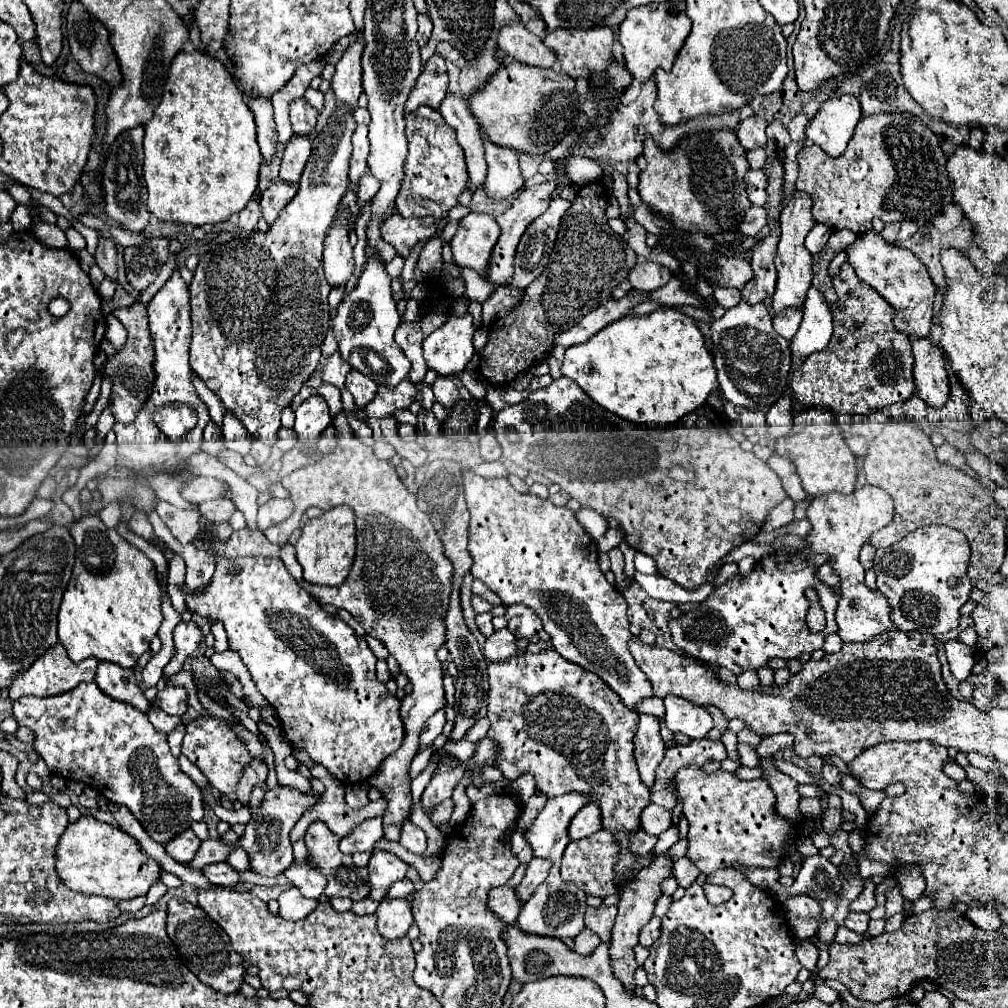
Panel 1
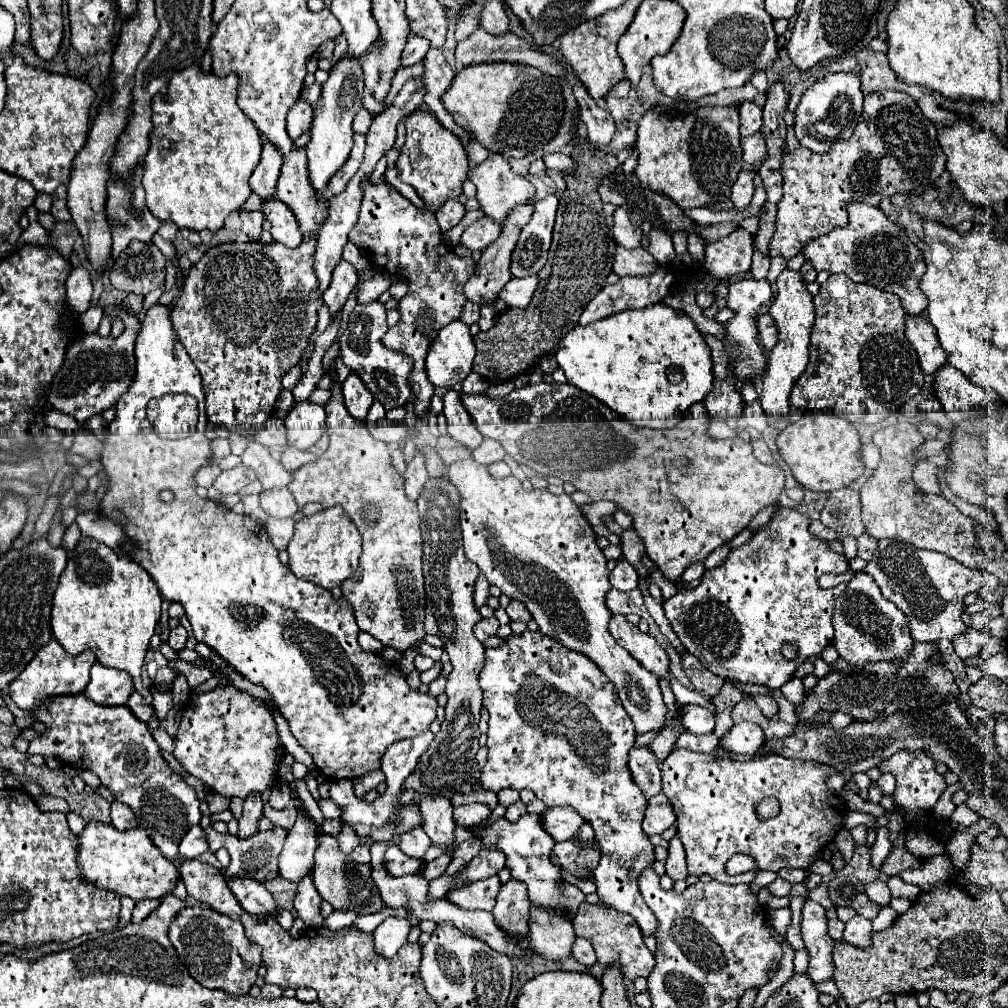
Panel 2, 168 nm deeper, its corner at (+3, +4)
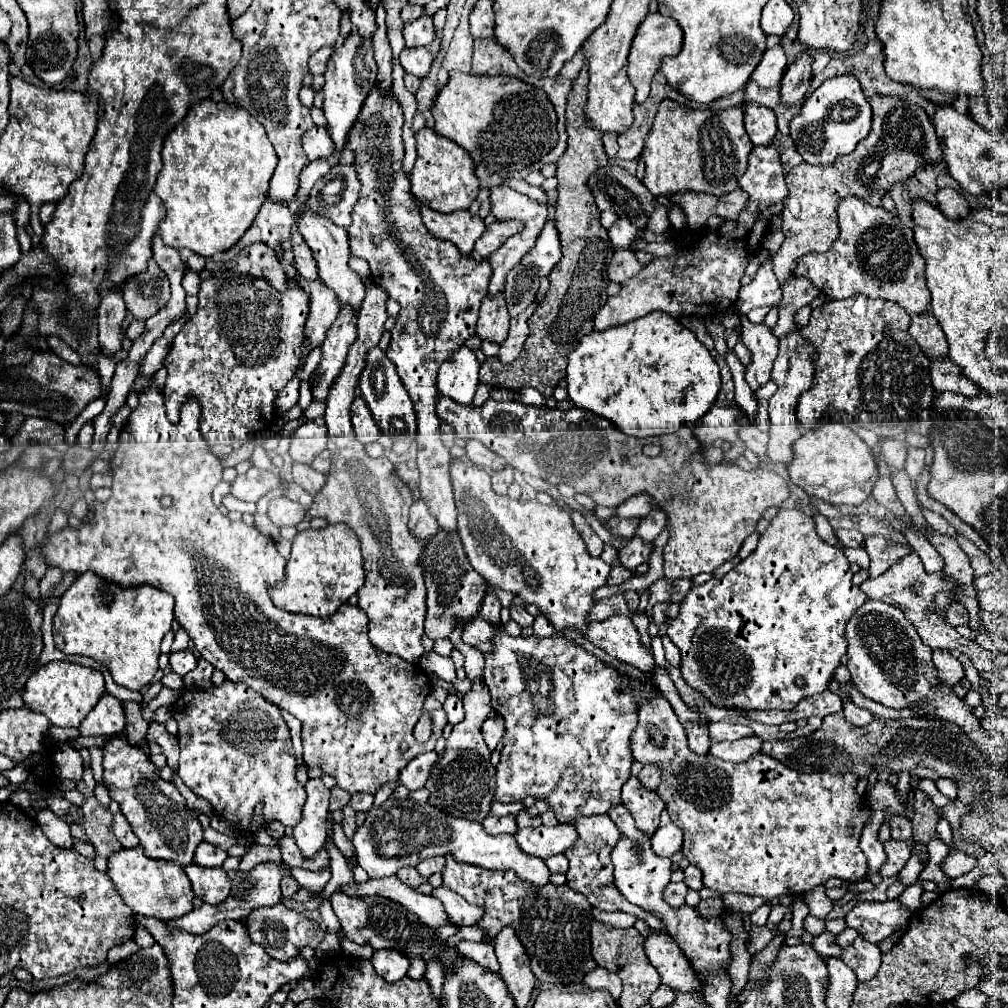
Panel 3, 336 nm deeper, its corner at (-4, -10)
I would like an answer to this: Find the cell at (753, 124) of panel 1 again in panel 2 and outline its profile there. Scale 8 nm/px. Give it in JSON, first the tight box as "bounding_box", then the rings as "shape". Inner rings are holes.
{"bounding_box":[739,102,763,136],"shape":[[[743,102],[739,106],[739,116],[741,116],[741,136],[751,136],[761,130],[761,114],[763,108],[757,106],[755,102]]]}

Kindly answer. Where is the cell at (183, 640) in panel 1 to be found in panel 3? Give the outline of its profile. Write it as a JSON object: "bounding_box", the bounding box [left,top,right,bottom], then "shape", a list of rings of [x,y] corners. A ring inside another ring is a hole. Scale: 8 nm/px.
{"bounding_box":[170,650,196,674],"shape":[[[180,650],[180,652],[174,652],[170,654],[170,668],[176,672],[176,674],[188,674],[190,670],[196,668],[196,656],[190,652],[190,650]]]}

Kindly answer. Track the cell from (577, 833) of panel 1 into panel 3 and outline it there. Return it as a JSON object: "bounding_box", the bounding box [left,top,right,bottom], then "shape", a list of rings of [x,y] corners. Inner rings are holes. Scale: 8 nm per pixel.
{"bounding_box":[514,824,578,860],"shape":[[[558,824],[554,828],[522,828],[514,834],[514,838],[526,854],[546,860],[548,856],[560,854],[562,850],[570,848],[576,842],[578,834],[572,824]]]}

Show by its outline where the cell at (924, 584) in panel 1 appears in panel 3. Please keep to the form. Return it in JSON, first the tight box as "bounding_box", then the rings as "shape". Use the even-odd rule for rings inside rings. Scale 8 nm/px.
{"bounding_box":[860,552,1004,672],"shape":[[[916,552],[908,554],[902,558],[902,562],[896,562],[892,568],[888,568],[882,576],[878,578],[868,578],[866,582],[860,584],[860,590],[866,594],[866,598],[872,598],[872,600],[882,600],[882,602],[888,602],[896,608],[900,608],[906,618],[914,624],[914,628],[918,630],[922,642],[926,642],[926,646],[930,646],[932,650],[934,648],[944,648],[944,650],[958,650],[962,654],[966,654],[972,662],[974,662],[974,668],[978,672],[1000,672],[1000,668],[1004,666],[1000,660],[1002,660],[1002,654],[998,652],[990,652],[982,646],[978,646],[976,642],[968,640],[968,638],[962,638],[954,626],[946,624],[944,622],[944,616],[938,616],[936,614],[936,608],[934,608],[934,596],[940,592],[940,590],[946,590],[950,594],[954,594],[954,600],[956,598],[956,592],[958,588],[950,582],[946,582],[942,578],[944,574],[942,572],[934,572],[934,574],[926,574],[920,558]]]}

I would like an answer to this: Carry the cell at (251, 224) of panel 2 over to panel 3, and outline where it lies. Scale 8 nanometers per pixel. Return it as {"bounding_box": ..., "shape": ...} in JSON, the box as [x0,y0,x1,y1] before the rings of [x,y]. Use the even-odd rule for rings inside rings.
{"bounding_box":[250,242,286,292],"shape":[[[256,242],[250,246],[250,276],[254,278],[266,278],[266,282],[270,282],[270,286],[274,286],[278,292],[286,290],[286,276],[284,270],[274,254],[274,250],[270,250],[266,244]]]}

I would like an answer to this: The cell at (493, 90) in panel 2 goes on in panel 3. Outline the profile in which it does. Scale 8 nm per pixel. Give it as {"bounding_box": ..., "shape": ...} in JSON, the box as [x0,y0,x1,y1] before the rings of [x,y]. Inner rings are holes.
{"bounding_box":[432,70,558,172],"shape":[[[450,70],[448,82],[440,88],[434,106],[432,106],[432,116],[436,120],[434,132],[440,136],[446,136],[454,140],[458,146],[468,150],[472,156],[474,164],[484,166],[488,172],[514,172],[514,170],[524,170],[526,166],[538,162],[544,154],[548,154],[558,140],[556,132],[556,112],[548,96],[530,86],[524,84],[518,78],[512,76],[474,76],[474,74],[464,74]]]}

